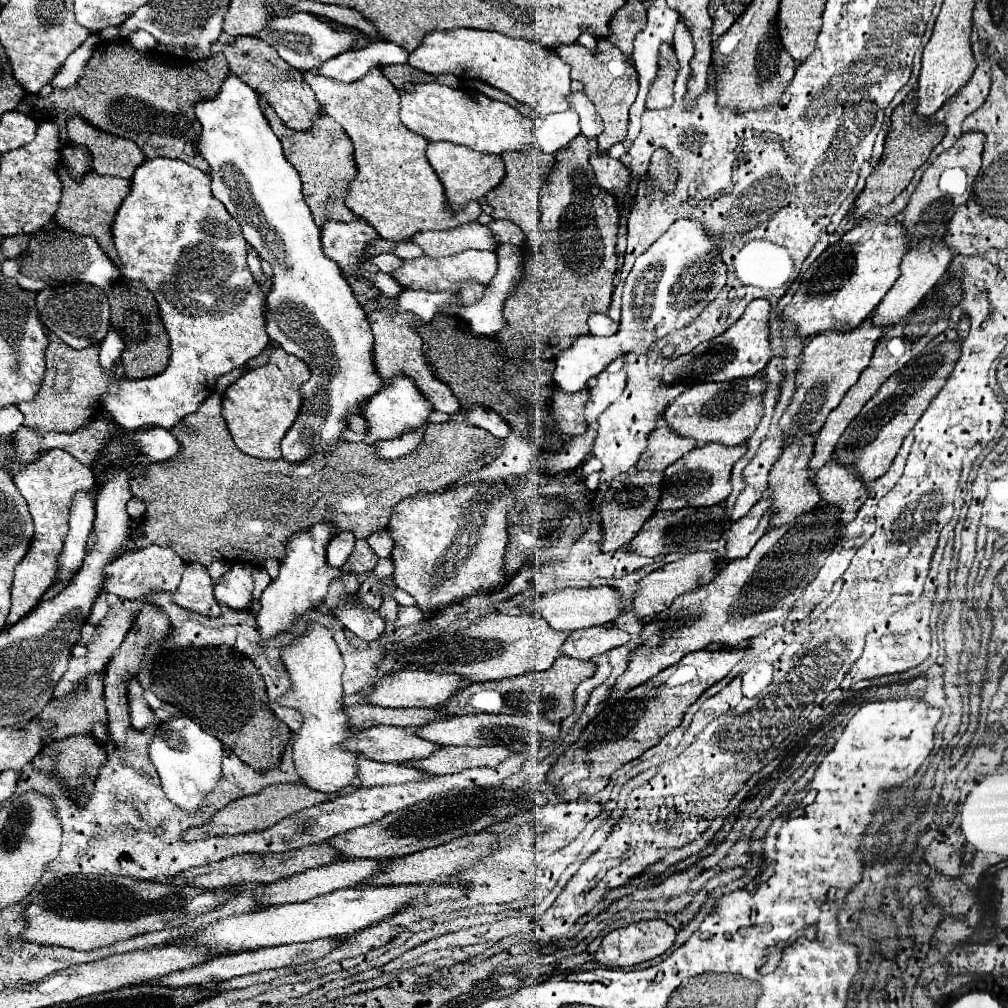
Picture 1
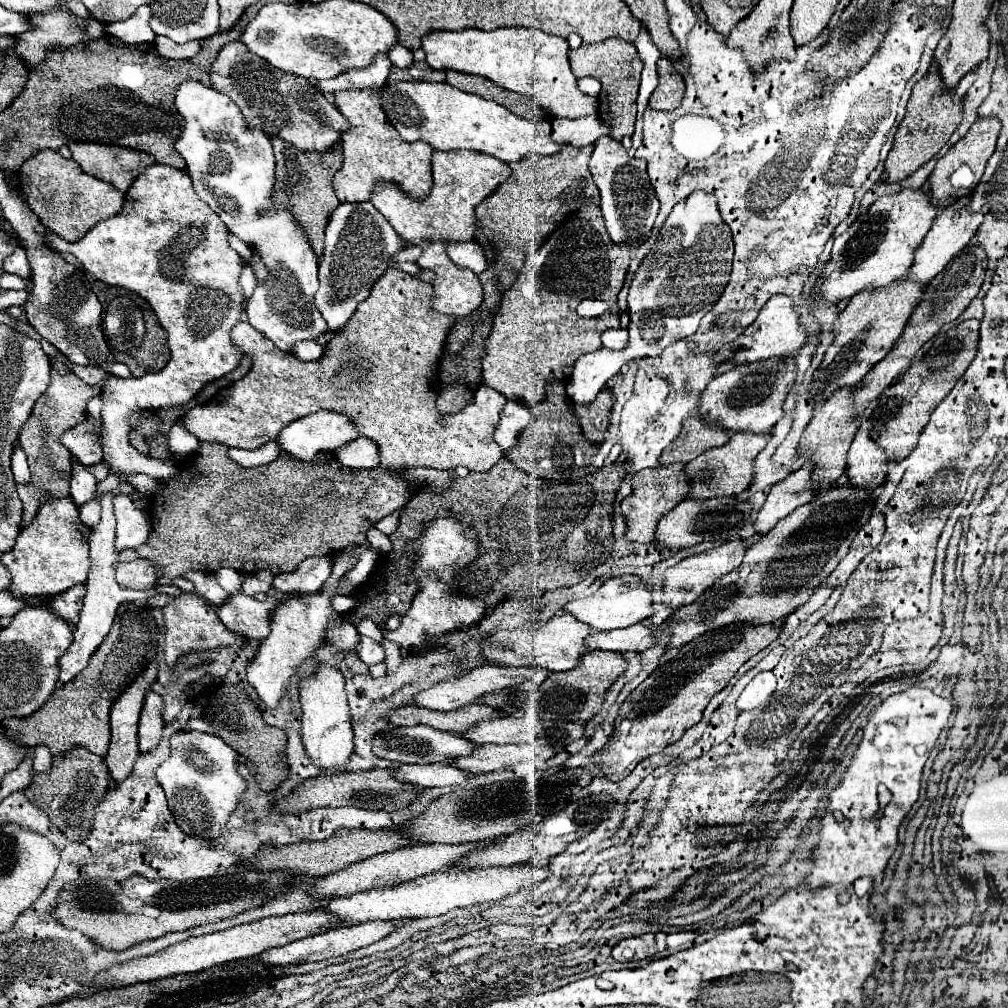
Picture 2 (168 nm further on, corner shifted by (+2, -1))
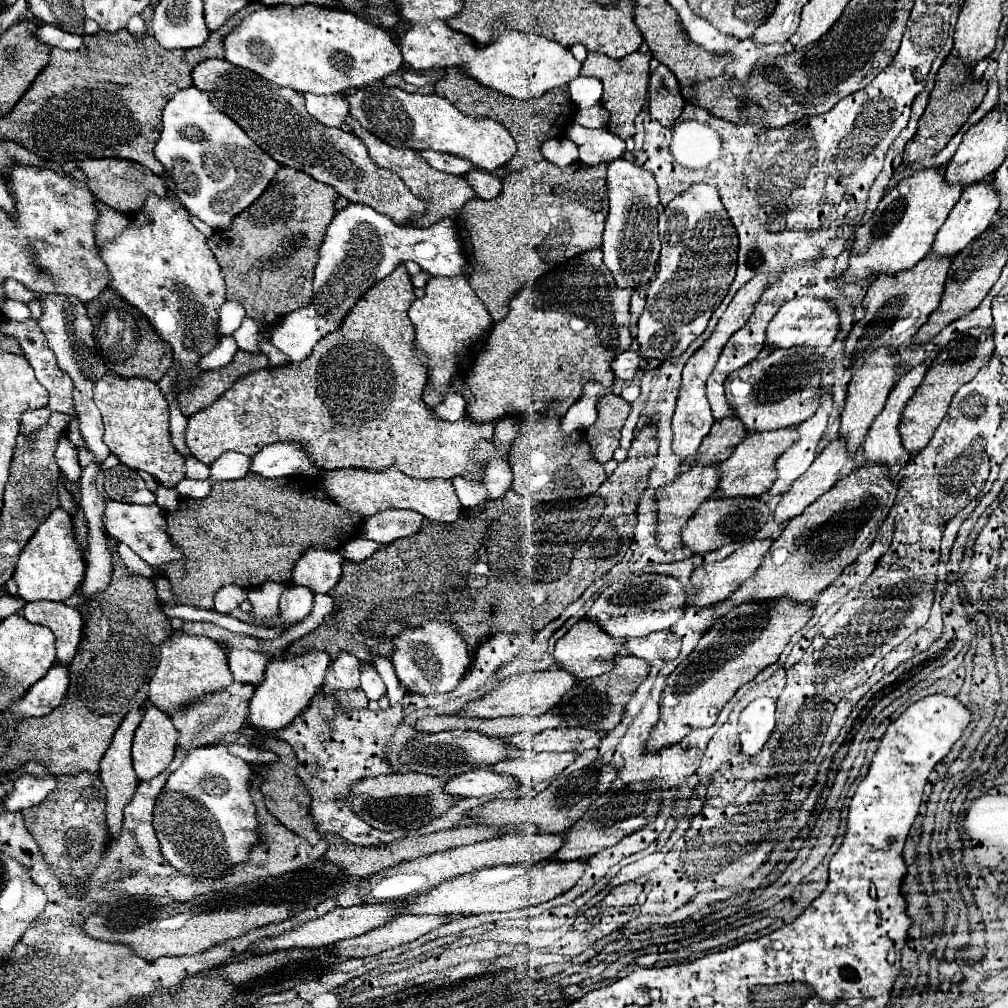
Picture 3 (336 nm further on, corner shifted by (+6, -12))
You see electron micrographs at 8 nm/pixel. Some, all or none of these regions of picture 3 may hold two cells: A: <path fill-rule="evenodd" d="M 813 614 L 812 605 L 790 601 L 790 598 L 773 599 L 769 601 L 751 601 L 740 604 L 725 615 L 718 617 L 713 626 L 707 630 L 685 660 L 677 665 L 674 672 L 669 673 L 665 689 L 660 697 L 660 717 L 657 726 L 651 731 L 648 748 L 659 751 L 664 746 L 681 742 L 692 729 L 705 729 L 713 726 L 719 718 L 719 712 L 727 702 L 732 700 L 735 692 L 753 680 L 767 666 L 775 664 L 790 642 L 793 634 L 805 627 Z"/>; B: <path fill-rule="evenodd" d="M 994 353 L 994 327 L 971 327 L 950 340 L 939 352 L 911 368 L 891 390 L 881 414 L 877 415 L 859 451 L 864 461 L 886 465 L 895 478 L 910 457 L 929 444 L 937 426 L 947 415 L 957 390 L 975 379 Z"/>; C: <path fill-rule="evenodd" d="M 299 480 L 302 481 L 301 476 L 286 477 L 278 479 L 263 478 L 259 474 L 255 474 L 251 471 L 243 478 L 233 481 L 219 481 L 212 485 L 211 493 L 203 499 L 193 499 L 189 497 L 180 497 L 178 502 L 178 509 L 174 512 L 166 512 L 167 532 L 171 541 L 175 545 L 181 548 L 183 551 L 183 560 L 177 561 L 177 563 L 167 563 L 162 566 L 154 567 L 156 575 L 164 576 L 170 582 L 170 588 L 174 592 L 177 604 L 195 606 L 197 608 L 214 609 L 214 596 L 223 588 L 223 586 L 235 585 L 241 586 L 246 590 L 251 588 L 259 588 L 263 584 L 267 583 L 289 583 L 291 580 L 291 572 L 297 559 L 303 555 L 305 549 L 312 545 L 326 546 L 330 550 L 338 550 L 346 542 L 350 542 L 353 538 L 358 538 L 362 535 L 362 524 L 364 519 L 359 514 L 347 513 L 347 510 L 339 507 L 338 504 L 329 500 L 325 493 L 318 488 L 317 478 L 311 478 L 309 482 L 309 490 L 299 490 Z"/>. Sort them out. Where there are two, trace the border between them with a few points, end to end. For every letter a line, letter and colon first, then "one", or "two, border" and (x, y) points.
A: one
B: two, border (932, 358), (922, 381), (908, 400), (899, 424), (902, 445), (913, 454)
C: one

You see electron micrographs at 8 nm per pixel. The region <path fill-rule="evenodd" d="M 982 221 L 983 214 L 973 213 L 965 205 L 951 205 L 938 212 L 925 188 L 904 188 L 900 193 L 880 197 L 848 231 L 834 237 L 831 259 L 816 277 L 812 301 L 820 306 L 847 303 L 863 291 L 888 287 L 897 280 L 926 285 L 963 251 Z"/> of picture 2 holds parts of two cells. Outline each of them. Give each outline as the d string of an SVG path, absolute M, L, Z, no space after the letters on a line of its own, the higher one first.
M904 188L900 193L877 199L856 219L848 231L835 236L831 259L826 261L821 275L813 285L812 301L820 306L848 302L863 291L888 287L904 280L914 259L914 252L923 241L938 210L930 203L928 189Z
M951 205L943 212L938 212L933 224L931 224L931 229L929 229L923 241L916 248L911 267L909 267L904 280L922 283L923 285L931 282L974 238L982 221L983 214L969 211L968 206L965 205L963 207Z

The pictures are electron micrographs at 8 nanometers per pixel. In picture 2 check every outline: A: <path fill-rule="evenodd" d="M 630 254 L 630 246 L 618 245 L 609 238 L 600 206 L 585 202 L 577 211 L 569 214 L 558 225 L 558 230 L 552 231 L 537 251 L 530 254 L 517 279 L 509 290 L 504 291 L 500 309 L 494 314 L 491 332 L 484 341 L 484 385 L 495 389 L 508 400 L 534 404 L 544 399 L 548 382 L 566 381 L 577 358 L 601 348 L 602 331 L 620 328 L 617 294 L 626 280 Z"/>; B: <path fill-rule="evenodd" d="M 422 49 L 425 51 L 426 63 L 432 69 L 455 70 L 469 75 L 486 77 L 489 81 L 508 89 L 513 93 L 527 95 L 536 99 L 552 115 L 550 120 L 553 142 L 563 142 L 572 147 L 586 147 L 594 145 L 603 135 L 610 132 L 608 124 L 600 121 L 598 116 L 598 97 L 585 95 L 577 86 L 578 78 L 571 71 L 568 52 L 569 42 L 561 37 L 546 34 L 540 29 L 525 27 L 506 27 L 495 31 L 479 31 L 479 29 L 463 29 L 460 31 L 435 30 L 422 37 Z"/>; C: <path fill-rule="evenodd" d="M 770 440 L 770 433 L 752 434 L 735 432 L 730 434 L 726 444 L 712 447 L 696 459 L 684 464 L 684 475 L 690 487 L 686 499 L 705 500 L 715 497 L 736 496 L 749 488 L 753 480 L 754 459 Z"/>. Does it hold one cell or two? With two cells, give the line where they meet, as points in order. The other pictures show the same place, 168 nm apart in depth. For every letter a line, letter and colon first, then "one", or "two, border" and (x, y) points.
A: one
B: two, border (597, 114), (574, 117), (552, 118)
C: one

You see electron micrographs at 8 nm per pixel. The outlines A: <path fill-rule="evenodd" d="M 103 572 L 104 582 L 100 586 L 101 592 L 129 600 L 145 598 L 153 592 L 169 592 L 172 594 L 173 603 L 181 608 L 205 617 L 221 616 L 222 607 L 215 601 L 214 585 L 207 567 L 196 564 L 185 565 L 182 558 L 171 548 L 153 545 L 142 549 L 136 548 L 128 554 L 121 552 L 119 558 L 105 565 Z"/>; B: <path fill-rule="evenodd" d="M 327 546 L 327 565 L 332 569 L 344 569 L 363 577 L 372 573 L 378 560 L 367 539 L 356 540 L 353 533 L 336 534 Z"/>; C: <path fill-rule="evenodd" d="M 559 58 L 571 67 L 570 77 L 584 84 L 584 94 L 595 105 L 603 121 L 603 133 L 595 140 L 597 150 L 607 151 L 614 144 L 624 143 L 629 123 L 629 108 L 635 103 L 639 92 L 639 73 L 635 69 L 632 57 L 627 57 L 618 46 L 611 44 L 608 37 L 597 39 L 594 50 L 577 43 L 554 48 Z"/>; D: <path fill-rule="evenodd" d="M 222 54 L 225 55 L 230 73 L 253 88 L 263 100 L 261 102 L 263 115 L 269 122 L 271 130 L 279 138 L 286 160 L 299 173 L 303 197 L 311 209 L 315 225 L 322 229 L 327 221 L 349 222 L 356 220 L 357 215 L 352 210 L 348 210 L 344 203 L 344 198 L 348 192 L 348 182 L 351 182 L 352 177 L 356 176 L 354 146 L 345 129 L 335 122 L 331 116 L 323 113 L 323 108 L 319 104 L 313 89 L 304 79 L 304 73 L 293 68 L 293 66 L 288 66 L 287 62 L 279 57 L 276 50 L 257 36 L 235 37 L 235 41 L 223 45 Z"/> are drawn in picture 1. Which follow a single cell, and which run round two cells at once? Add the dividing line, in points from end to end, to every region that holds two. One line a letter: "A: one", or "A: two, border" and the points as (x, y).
A: two, border (186, 565), (180, 581), (172, 594)
B: two, border (356, 540), (349, 554), (343, 567)
C: one
D: two, border (263, 102), (269, 106), (288, 128), (300, 131), (311, 128), (322, 111)

